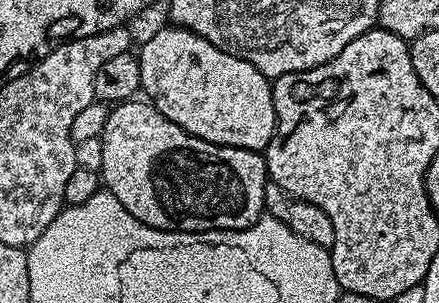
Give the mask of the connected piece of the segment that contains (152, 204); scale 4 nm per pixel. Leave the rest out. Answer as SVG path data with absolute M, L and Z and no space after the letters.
M125 100L113 105L108 111L108 119L104 125L103 132L99 136L100 143L102 144L102 168L98 173L103 185L112 191L112 194L122 204L122 208L126 208L126 212L130 212L130 216L142 220L142 224L153 226L159 230L187 230L189 232L198 230L241 230L247 226L256 225L256 221L265 213L264 188L266 185L266 167L263 157L255 150L243 150L233 146L216 146L213 142L202 140L198 136L178 128L178 124L166 120L166 116L162 116L162 112L158 112L151 102L147 100L136 101Z

